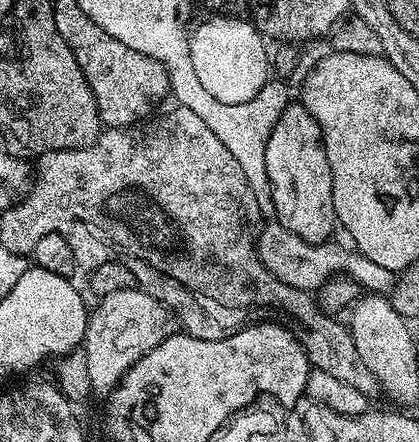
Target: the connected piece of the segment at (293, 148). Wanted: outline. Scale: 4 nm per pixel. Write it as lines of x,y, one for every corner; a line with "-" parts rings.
301,101
291,102
280,113
280,121
268,137
264,153
270,192
274,202
273,214
296,237
304,237
309,243
325,243
336,231
334,206
332,205
332,169
328,165
328,153
320,133
320,125

